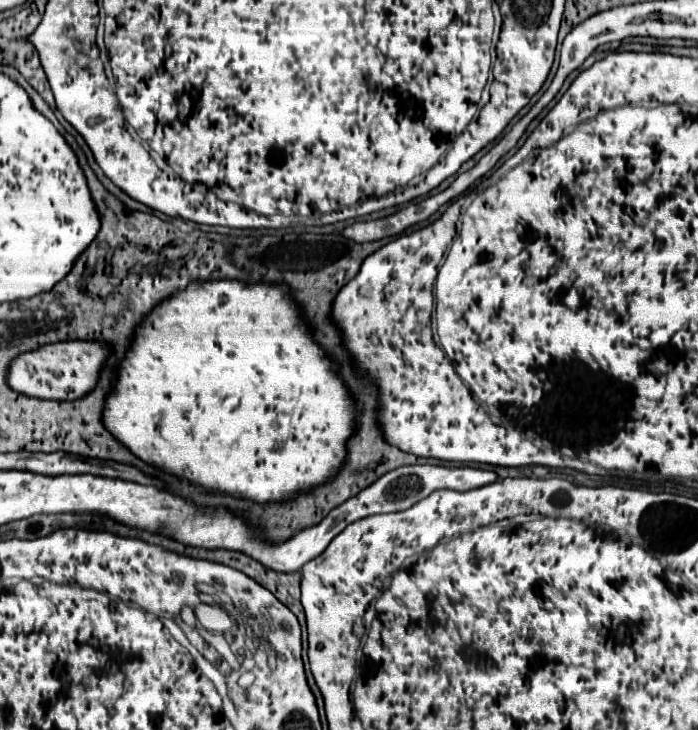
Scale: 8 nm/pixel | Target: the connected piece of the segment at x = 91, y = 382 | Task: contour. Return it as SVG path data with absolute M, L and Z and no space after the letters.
M59 341L43 345L35 351L17 355L7 369L7 385L21 395L37 399L75 401L95 387L101 363L107 357L107 347L93 341Z

